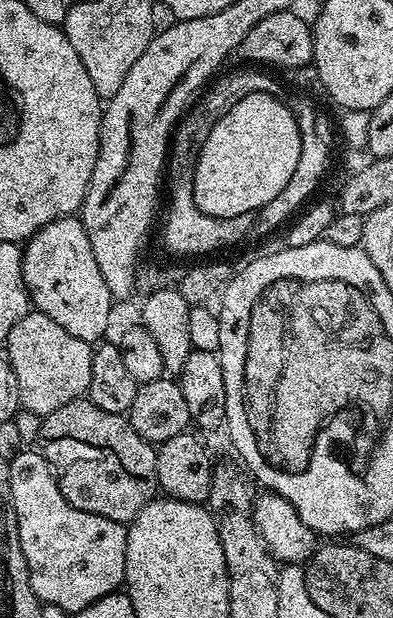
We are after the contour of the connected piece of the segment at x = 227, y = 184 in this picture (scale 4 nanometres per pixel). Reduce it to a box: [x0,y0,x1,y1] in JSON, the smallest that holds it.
[193,93,301,217]

